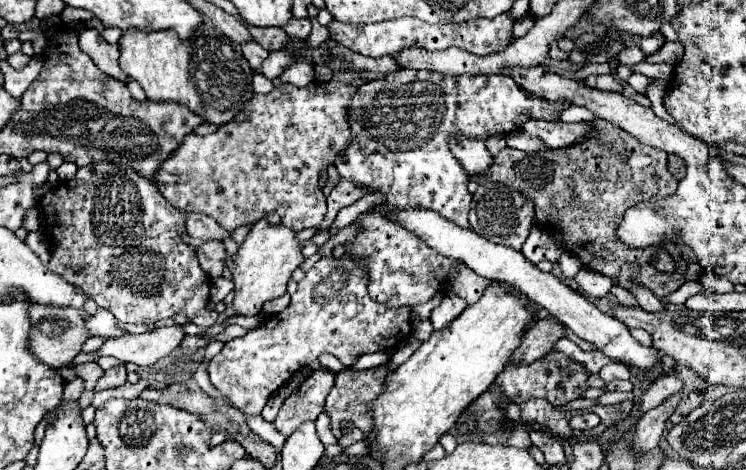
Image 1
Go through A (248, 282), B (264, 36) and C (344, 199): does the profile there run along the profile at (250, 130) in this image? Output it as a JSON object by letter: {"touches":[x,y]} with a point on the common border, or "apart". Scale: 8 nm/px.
{"A":{"touches":[274,224]},"B":"apart","C":{"touches":[324,214]}}

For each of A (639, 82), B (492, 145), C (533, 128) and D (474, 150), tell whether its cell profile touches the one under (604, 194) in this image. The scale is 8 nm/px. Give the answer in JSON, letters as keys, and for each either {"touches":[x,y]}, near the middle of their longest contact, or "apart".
{"A":"apart","B":{"touches":[499,151]},"C":{"touches":[573,143]},"D":{"touches":[490,166]}}

